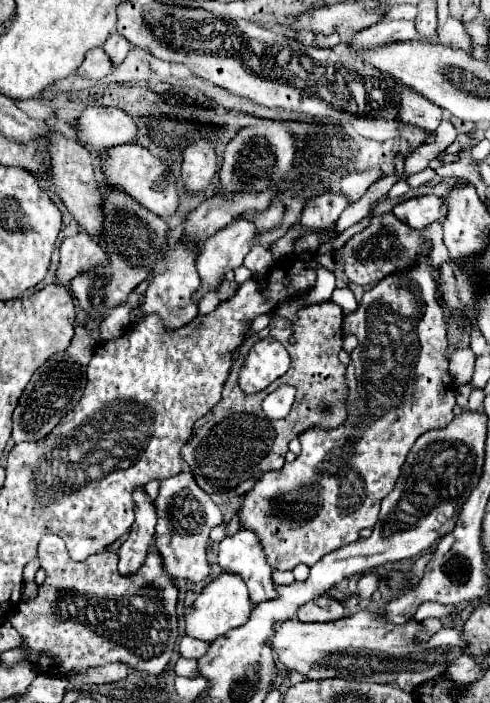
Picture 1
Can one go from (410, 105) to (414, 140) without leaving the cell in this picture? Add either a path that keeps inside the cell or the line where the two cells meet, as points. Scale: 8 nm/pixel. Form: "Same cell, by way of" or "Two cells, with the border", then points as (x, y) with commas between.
Two cells, with the border (401, 124), (407, 123), (409, 126), (417, 127), (419, 130), (424, 130), (424, 133), (429, 134)

